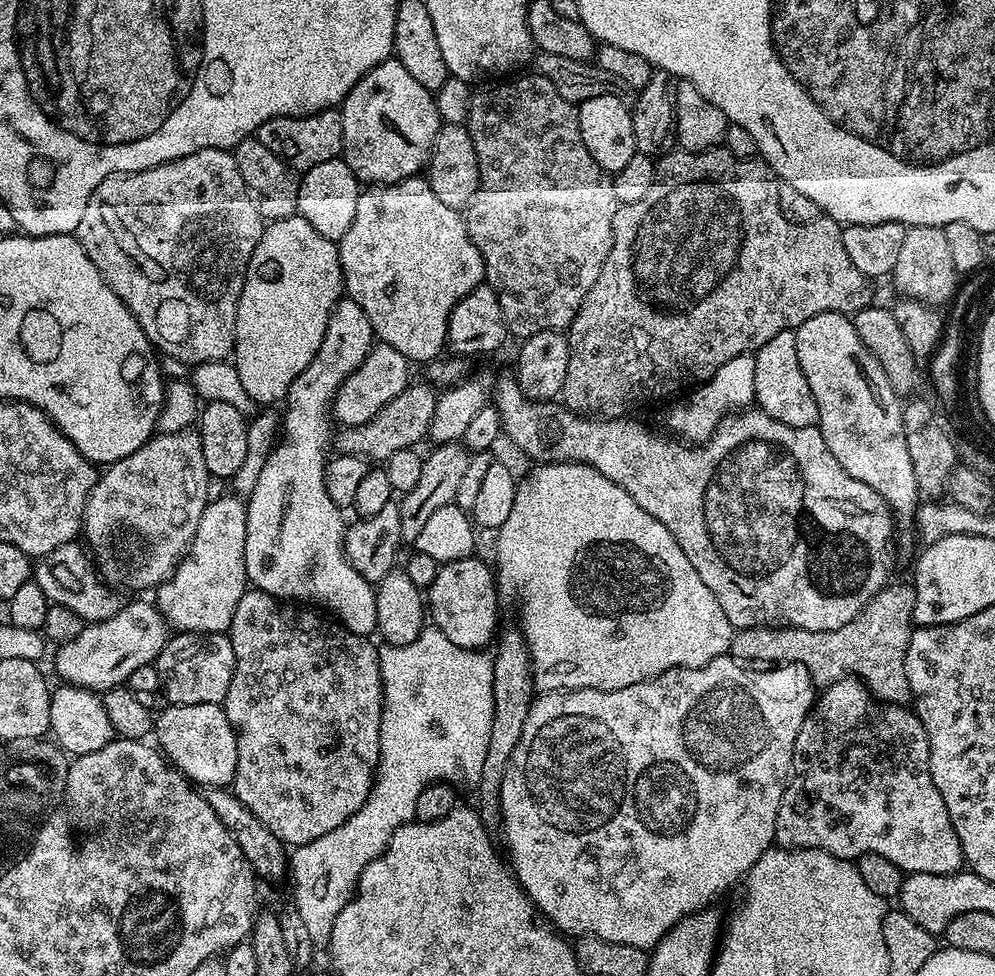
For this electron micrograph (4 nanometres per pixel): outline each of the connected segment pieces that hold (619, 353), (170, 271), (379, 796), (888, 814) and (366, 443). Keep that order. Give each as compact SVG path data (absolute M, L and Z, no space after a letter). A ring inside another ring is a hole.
M723 146L707 148L701 152L673 150L656 160L656 180L650 186L646 198L642 198L642 202L630 202L617 207L612 227L610 254L603 263L597 281L587 292L578 314L568 327L566 335L570 346L570 359L560 395L561 401L567 407L574 412L595 414L603 419L621 419L629 413L628 410L646 402L666 398L682 388L686 390L707 383L719 368L730 362L730 358L756 353L762 346L766 346L766 342L770 342L770 338L774 338L774 334L791 332L799 328L802 322L806 322L806 318L814 318L823 312L854 314L873 303L873 281L864 276L862 270L854 266L854 262L850 262L846 246L842 246L844 233L842 225L823 214L805 224L790 222L786 214L782 214L782 206L778 206L780 185L781 181L776 173L763 160L734 158L734 154L730 154L730 150ZM671 300L676 304L684 304L684 308L671 312L668 309Z
M207 148L141 172L107 176L94 190L90 202L110 202L118 218L136 232L138 242L146 238L142 234L146 230L160 232L160 236L152 236L152 240L160 238L160 248L150 252L154 260L160 260L160 341L155 347L164 356L173 356L189 366L224 360L236 342L236 315L244 275L266 227L246 182L242 182L242 174L238 174L235 155L222 148Z
M428 626L418 634L418 638L414 638L414 642L409 644L388 644L384 648L381 647L379 653L380 677L384 687L384 709L382 710L382 726L380 727L380 761L376 767L370 794L363 806L346 822L342 822L342 826L338 826L338 830L330 830L326 834L322 834L314 842L299 845L290 856L290 880L292 876L292 892L296 895L294 903L298 913L302 914L303 922L307 925L310 937L313 938L316 946L324 946L329 943L334 920L338 917L339 911L346 906L348 901L352 899L353 894L356 893L356 883L360 881L362 870L366 870L366 866L370 866L370 862L374 862L374 858L382 855L394 834L394 830L398 830L403 824L411 824L416 820L418 794L422 794L422 790L426 790L428 784L443 782L453 786L461 786L460 784L464 783L472 784L472 786L479 785L482 778L482 765L486 763L486 749L490 742L490 728L494 726L494 686L492 685L494 682L494 670L492 669L494 660L487 651L454 646L454 642L450 642L450 638L446 638L446 634L442 634L434 626Z
M847 676L827 685L813 703L812 710L802 722L798 730L798 738L794 742L792 774L788 777L784 797L778 806L775 843L781 848L820 848L838 858L851 861L855 861L857 856L867 852L882 854L882 858L890 858L890 862L894 862L894 866L898 866L906 874L910 872L950 874L961 871L965 867L964 851L958 842L958 834L954 834L954 822L950 822L946 802L942 802L942 794L938 794L938 786L934 786L934 778L930 774L930 762L928 761L926 730L920 719L916 717L915 711L903 704L890 704L887 700L876 699L868 691L867 686L855 676Z
M409 383L408 387L382 408L370 420L357 428L341 427L334 436L334 448L342 456L361 456L369 462L383 462L398 450L416 448L420 439L425 439L430 430L430 422L434 418L437 389L431 383Z

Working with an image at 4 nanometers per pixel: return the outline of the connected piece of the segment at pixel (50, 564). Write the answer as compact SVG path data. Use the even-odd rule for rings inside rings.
M76 542L58 546L58 550L54 550L49 556L39 557L34 564L34 579L38 586L42 586L42 594L46 594L51 603L74 610L74 614L78 614L81 620L89 624L114 618L114 614L118 614L122 606L121 593L105 584L93 571L89 553Z

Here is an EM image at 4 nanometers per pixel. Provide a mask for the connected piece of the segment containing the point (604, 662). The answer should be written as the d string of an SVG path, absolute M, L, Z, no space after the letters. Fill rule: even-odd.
M575 462L541 463L528 478L526 484L521 483L516 490L514 510L506 522L498 529L500 545L496 548L496 564L494 575L499 591L508 596L520 599L519 631L524 633L524 641L528 643L528 653L532 659L532 682L541 693L559 692L574 688L597 688L598 690L622 690L626 686L634 686L638 682L646 682L658 674L671 668L697 668L706 666L714 658L725 655L732 647L733 627L722 614L722 606L718 606L718 598L710 594L706 582L698 578L698 570L690 566L690 558L682 554L682 546L674 542L674 534L658 522L622 486L610 482L606 474L598 474L585 464Z

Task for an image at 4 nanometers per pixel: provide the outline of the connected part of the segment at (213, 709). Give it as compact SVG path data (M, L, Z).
M168 704L155 717L154 740L159 751L164 753L164 759L193 784L205 789L228 788L231 785L238 766L238 746L236 731L221 705Z

